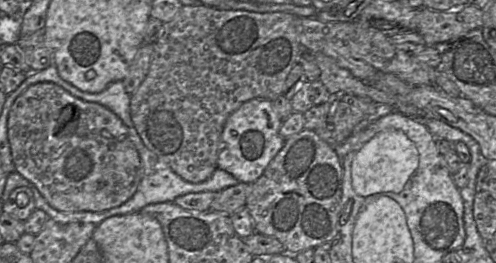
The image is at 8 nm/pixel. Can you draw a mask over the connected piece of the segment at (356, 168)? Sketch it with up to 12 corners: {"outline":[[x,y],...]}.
{"outline":[[397,129],[377,133],[351,163],[360,196],[399,193],[418,167]]}

